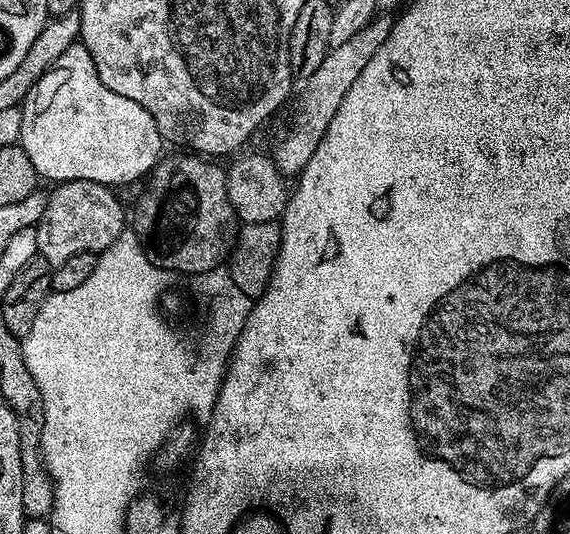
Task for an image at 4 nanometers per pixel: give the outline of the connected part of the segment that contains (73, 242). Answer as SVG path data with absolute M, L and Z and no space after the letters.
M65 181L52 189L55 190L50 190L47 206L35 229L38 256L44 257L52 267L73 259L73 255L98 255L125 232L123 205L108 186L92 181Z

